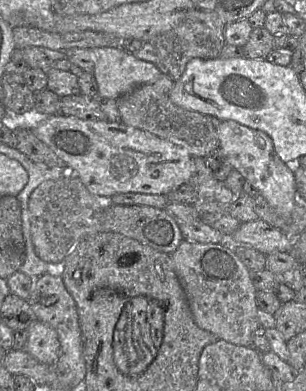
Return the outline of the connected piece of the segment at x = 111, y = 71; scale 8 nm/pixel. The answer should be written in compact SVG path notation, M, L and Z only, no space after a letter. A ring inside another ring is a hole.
M120 47L91 49L95 56L93 75L98 85L98 94L117 100L133 88L155 82L162 73L156 64L136 58Z

